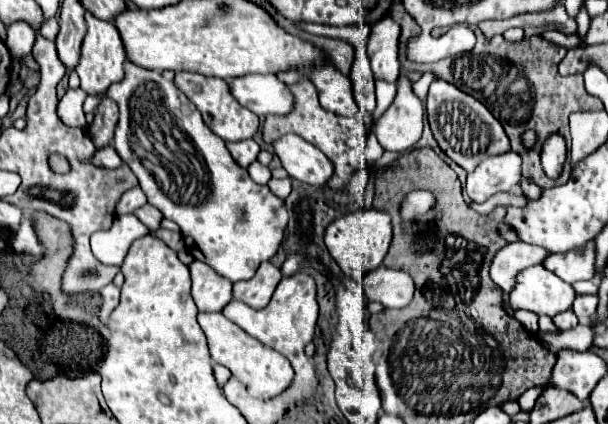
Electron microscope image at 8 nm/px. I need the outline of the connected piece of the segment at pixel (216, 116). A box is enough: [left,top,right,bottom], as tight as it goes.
[175,72,259,142]

